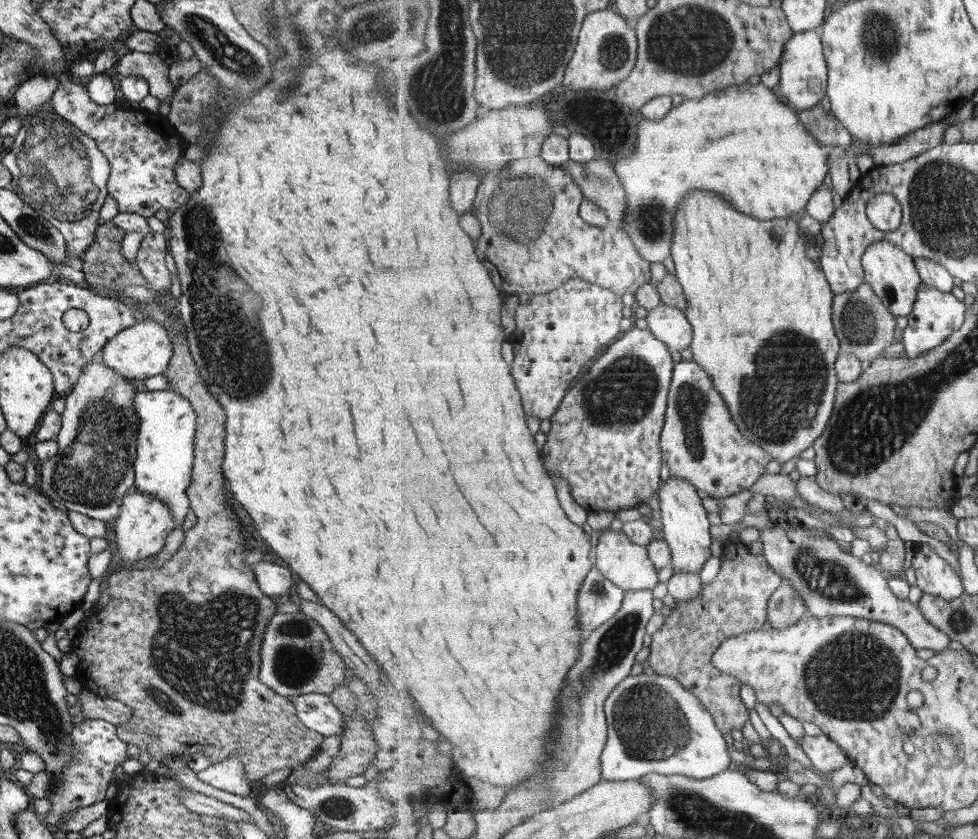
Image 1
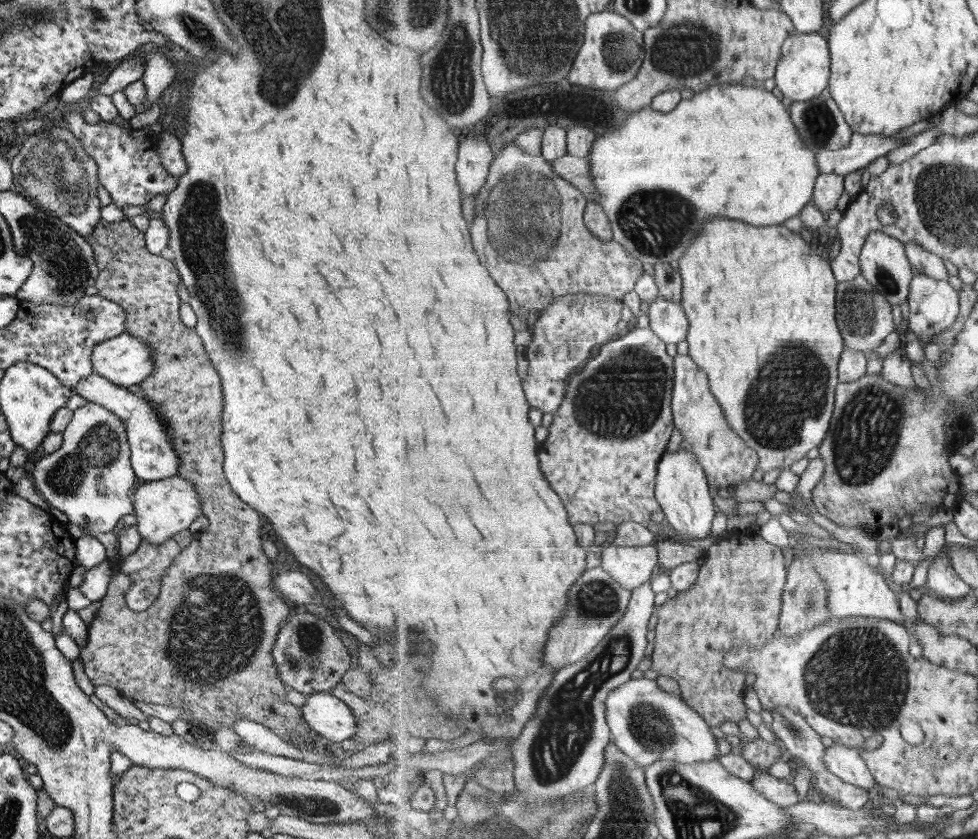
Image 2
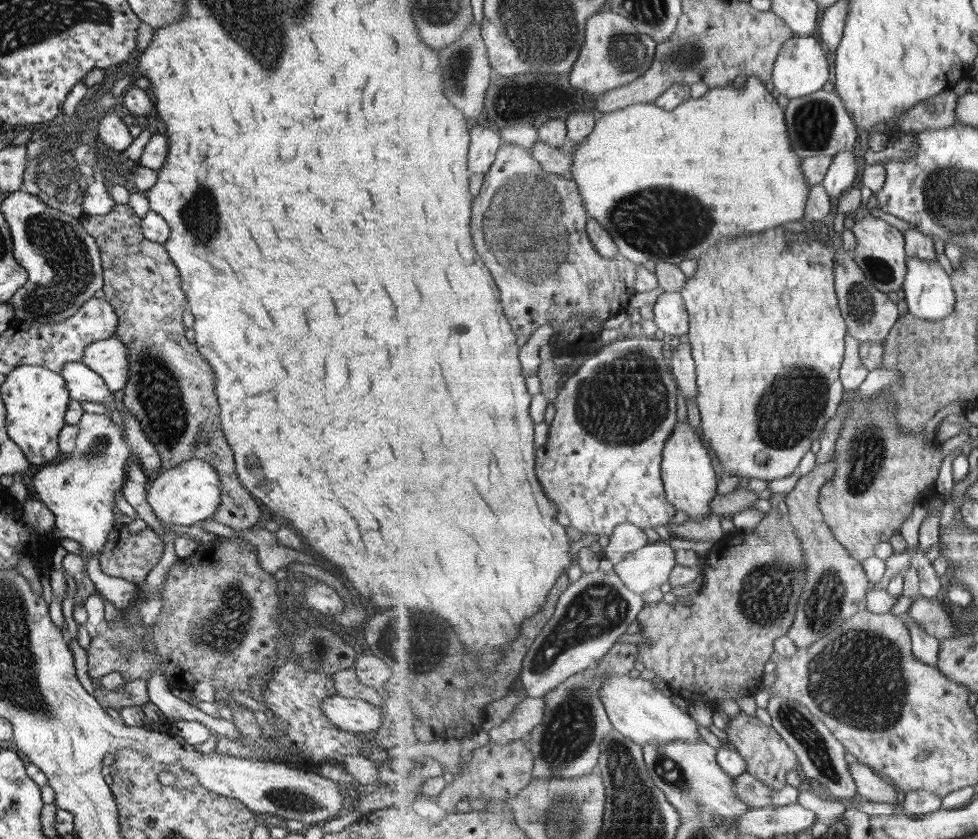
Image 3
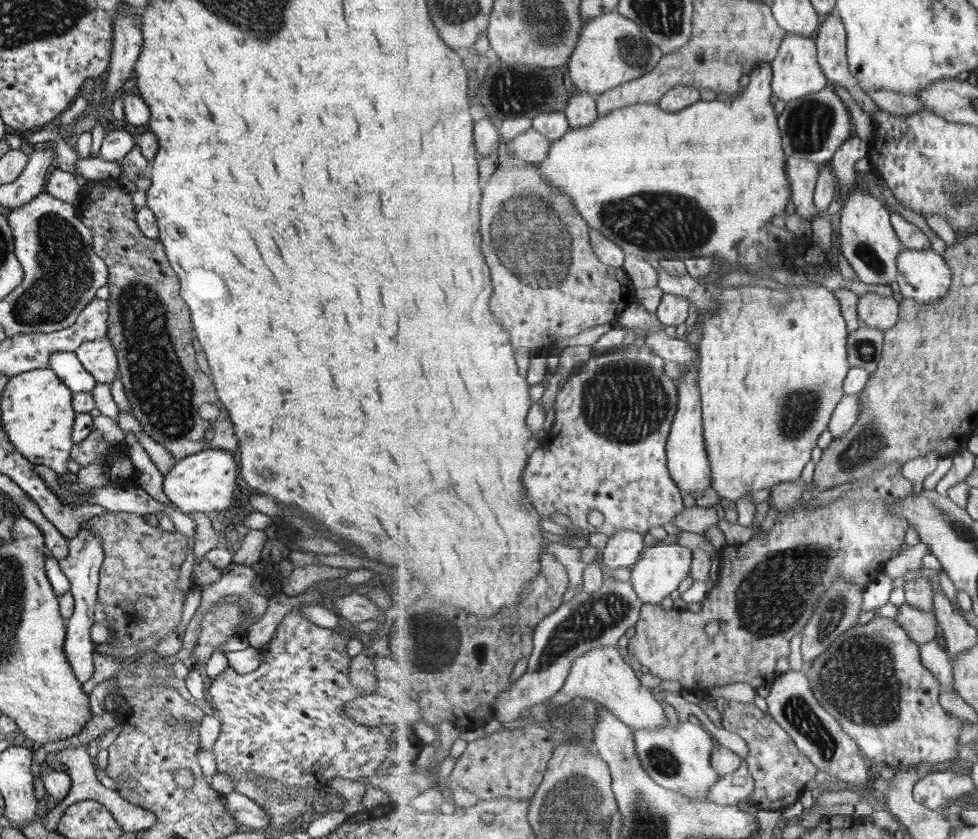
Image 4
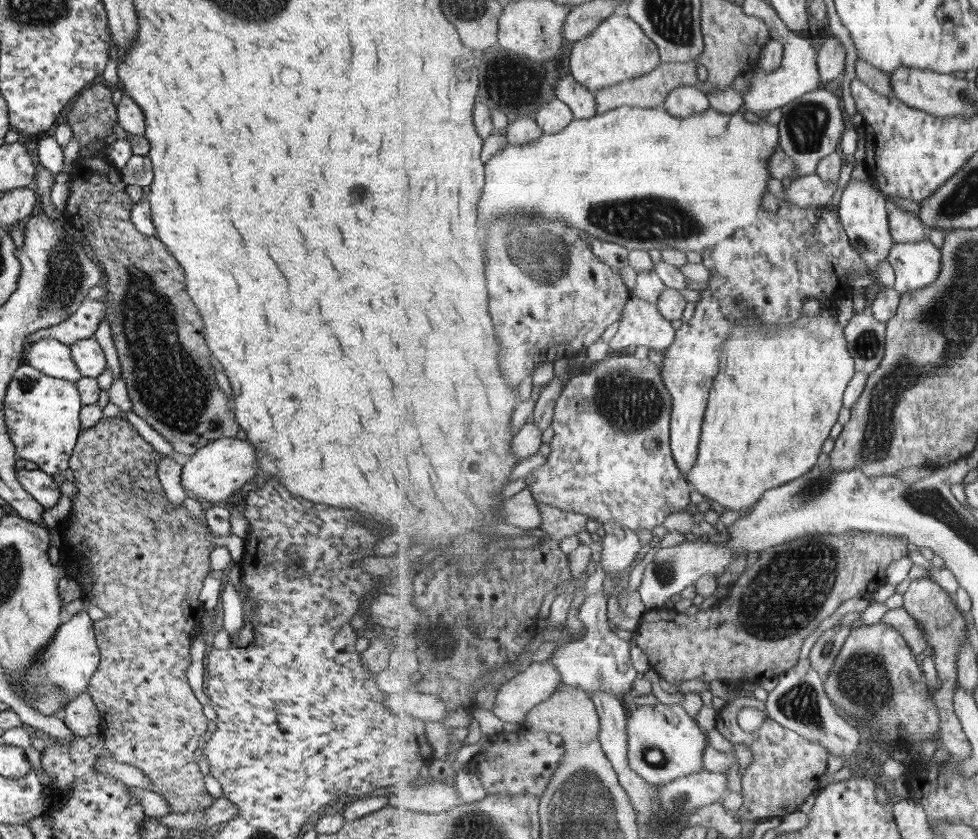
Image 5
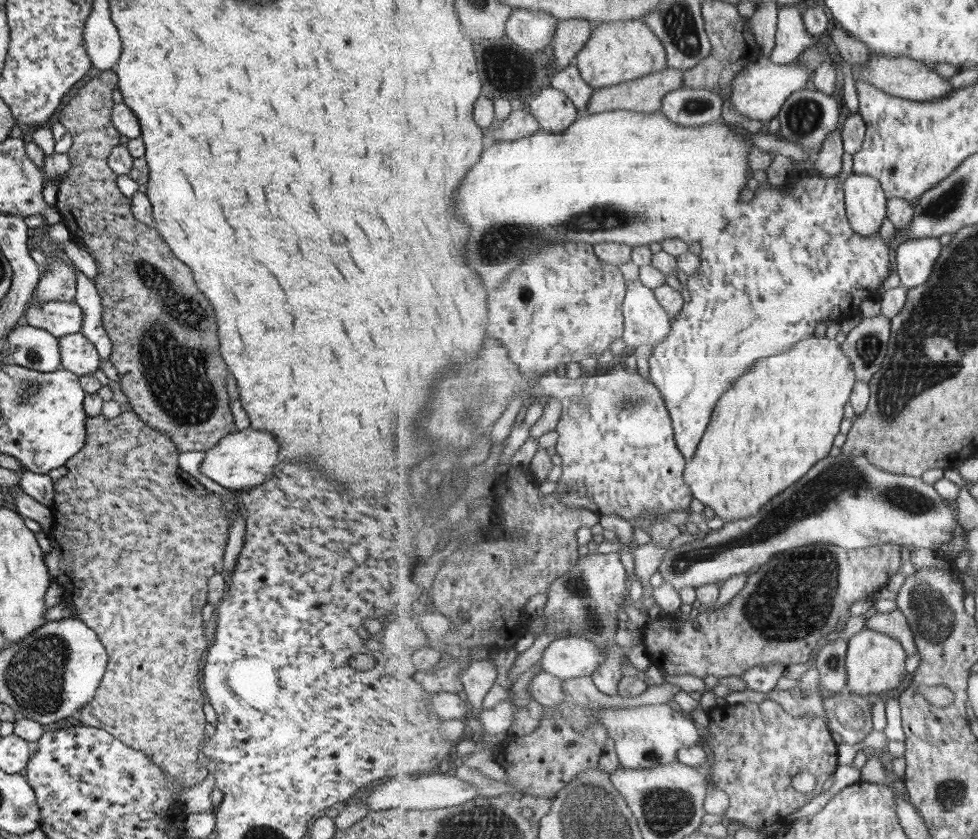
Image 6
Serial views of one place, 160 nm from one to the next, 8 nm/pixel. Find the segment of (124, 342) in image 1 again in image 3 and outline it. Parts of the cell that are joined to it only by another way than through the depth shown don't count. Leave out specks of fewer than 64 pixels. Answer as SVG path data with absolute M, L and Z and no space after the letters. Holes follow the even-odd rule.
M114 336L84 346L80 361L98 374L109 390L114 392L125 386L128 354L125 345Z

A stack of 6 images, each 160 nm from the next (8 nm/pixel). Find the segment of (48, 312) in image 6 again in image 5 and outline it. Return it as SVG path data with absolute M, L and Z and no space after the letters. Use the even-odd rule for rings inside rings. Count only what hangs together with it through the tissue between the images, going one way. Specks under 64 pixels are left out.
M85 299L80 302L78 309L73 311L65 320L55 326L47 326L36 332L31 333L22 343L22 352L20 352L20 362L23 364L24 348L32 342L42 338L54 338L61 344L67 345L76 340L93 337L99 323L102 321L106 311L103 301L97 299Z

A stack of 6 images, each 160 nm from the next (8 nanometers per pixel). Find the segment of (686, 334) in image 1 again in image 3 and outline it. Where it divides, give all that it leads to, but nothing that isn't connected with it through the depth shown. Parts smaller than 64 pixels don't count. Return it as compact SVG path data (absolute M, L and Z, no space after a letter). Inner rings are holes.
M681 292L659 294L653 304L653 323L658 334L680 337L690 332L690 314Z

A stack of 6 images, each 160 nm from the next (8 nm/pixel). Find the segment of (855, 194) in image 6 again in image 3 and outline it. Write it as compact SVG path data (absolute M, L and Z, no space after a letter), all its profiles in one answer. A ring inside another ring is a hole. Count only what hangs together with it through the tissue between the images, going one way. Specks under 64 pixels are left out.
M862 186L862 206L857 210L854 226L851 230L857 237L856 264L864 271L865 278L881 292L897 292L903 290L906 274L908 273L908 254L906 238L895 226L887 224L885 220L871 214L867 202L871 200L874 191Z

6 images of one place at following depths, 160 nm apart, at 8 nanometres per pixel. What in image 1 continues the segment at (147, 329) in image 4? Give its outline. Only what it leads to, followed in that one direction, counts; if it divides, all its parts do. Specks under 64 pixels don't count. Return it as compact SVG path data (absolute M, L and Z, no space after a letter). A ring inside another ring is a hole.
M112 223L98 225L93 240L89 243L89 248L83 252L80 270L84 274L84 285L95 294L121 300L123 296L127 296L125 294L127 286L150 288L150 284L136 267L135 260L125 262L121 254L122 238L125 233L125 230L115 227ZM154 297L153 301L140 304L135 317L137 322L153 318L167 331L172 353L162 375L174 393L189 401L195 413L192 471L184 495L196 516L196 523L184 532L184 541L166 564L141 570L121 568L110 573L107 588L85 611L76 626L77 636L70 641L71 652L80 660L73 676L83 689L98 698L130 707L131 719L123 726L115 727L115 734L121 742L136 746L139 752L147 750L149 760L165 763L161 756L171 755L187 762L194 754L203 754L211 763L216 763L237 755L244 766L250 789L260 794L261 790L266 790L263 785L266 774L307 762L315 756L324 737L303 726L290 698L275 694L258 678L263 631L276 612L276 600L259 590L252 566L244 561L247 551L241 520L225 497L227 486L221 468L224 410L210 395L197 372L175 308L168 307L159 304Z

